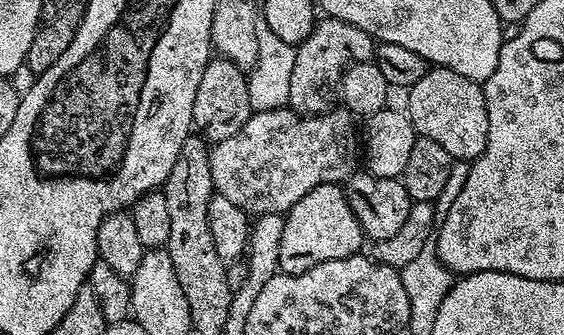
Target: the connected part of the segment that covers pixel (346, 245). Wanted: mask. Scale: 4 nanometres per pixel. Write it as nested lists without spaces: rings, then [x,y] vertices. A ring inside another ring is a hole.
[[[337,184],[313,186],[313,190],[283,216],[279,272],[290,276],[305,274],[305,270],[313,270],[313,266],[321,266],[321,262],[356,255],[362,244],[365,237],[353,210],[349,210],[346,191]]]

